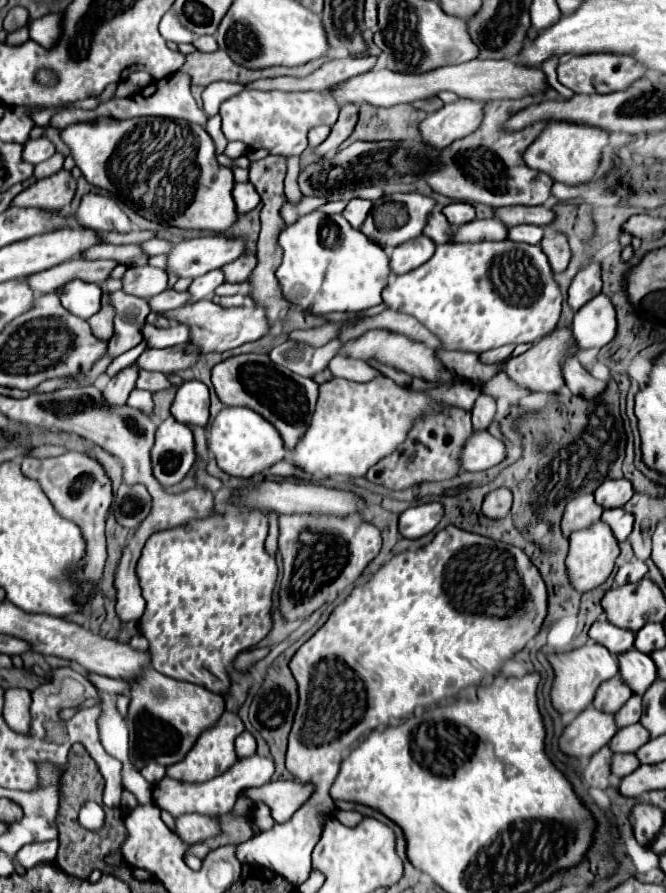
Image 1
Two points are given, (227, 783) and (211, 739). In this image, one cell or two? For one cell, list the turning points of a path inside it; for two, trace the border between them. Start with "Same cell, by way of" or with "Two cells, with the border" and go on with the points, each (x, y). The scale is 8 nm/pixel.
Two cells, with the border (165, 777), (187, 783), (208, 782), (208, 780), (213, 780), (227, 772), (239, 759)

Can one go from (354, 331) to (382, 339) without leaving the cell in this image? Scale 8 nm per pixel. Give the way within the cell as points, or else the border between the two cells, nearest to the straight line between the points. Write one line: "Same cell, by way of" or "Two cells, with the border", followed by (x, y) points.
Two cells, with the border (344, 342), (359, 338), (370, 330), (384, 329), (404, 334), (410, 340), (421, 342), (435, 351)

